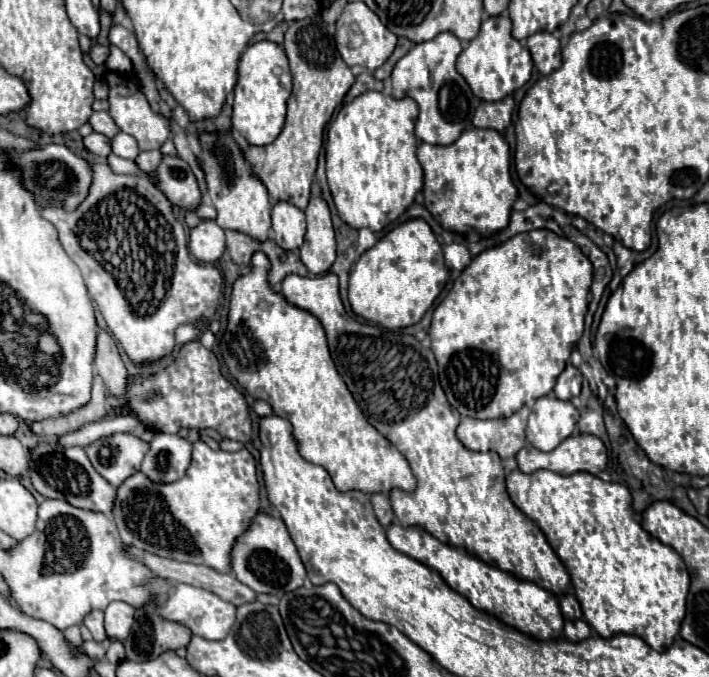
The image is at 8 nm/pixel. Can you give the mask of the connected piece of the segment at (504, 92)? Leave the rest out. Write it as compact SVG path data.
M505 13L499 17L485 17L479 35L469 41L469 45L459 55L457 71L467 79L467 85L477 99L493 103L509 97L531 79L533 61L527 47L511 37L511 19Z

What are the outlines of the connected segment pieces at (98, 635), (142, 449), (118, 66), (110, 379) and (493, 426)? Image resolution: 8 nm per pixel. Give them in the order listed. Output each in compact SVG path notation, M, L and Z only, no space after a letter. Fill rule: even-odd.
M91 611L91 613L85 617L83 623L87 625L87 629L91 631L91 635L93 635L95 641L101 643L101 641L107 639L107 633L105 633L105 629L103 629L103 611Z
M117 433L85 447L95 471L113 487L119 487L119 483L139 469L147 451L149 443L127 433Z
M110 45L110 55L106 62L106 67L111 71L127 73L132 71L133 64L119 48L114 45Z
M105 331L99 333L97 337L97 355L95 355L95 369L99 373L99 377L105 383L105 389L115 395L115 397L123 397L127 391L127 369L121 361L117 343L113 341L113 337Z
M521 407L519 413L507 419L481 421L463 417L457 427L457 439L471 451L495 451L501 459L515 457L525 445L525 425L529 407Z

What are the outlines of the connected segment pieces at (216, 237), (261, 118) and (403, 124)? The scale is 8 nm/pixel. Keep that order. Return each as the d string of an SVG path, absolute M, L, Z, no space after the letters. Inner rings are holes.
M201 219L199 225L191 227L191 231L189 231L189 251L195 259L199 259L203 263L215 263L225 251L225 233L223 233L223 229L213 219Z
M273 41L249 45L239 61L239 79L235 85L235 103L232 106L232 130L241 133L251 145L273 143L283 129L289 95L291 73L283 47Z
M367 91L355 97L351 103L343 105L335 121L327 129L327 183L333 195L333 203L341 221L353 229L371 229L373 233L391 225L415 199L423 187L423 171L415 157L415 119L419 115L417 103L413 99L393 99L379 91Z

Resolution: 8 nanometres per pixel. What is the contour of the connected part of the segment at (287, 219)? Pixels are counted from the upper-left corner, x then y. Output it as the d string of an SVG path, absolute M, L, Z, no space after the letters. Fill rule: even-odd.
M277 203L271 211L275 243L287 251L297 251L305 239L305 213L293 203Z

